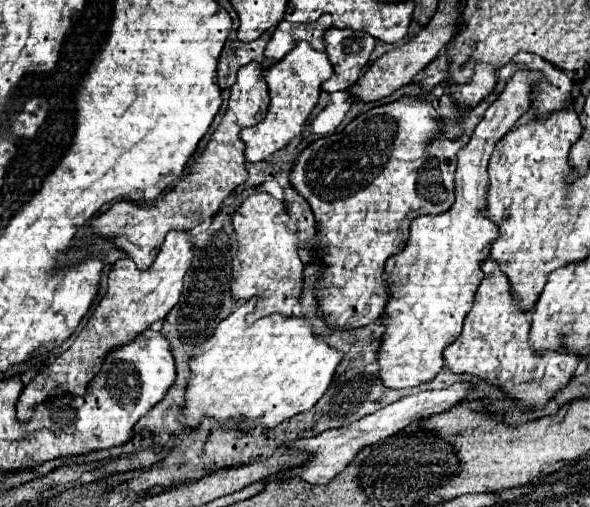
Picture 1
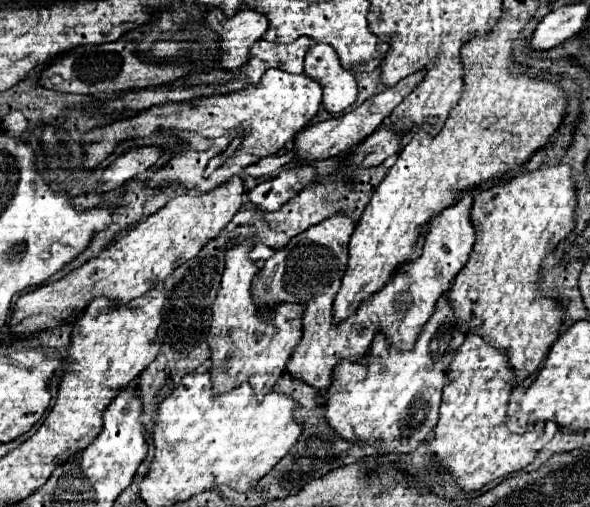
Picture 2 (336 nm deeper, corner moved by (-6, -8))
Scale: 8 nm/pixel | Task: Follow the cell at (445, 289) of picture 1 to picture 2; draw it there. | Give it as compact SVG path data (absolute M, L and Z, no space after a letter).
M446 292L438 298L434 314L424 324L412 350L394 348L390 340L378 332L366 354L366 364L340 360L332 374L334 382L328 388L328 424L342 438L356 438L366 444L382 440L384 444L376 448L378 454L416 450L436 426L442 388L448 384L446 370L466 340L456 324L458 318Z

